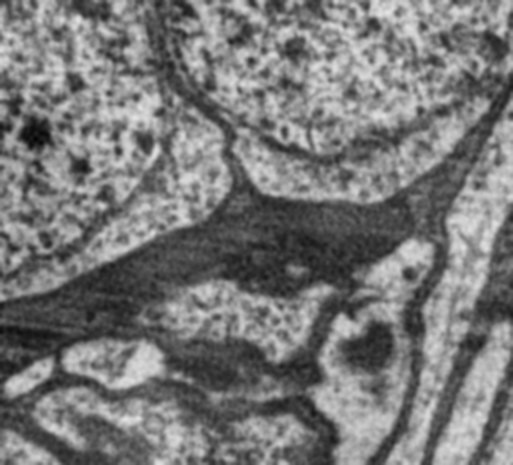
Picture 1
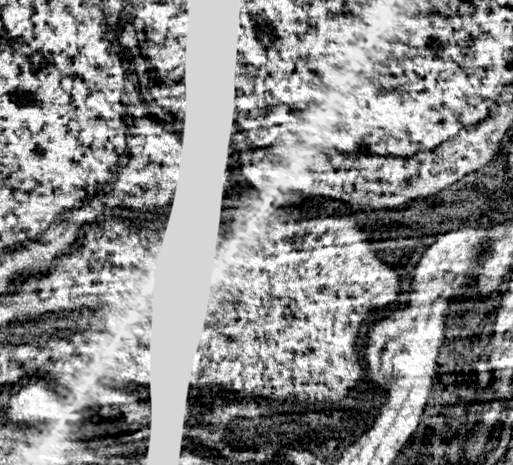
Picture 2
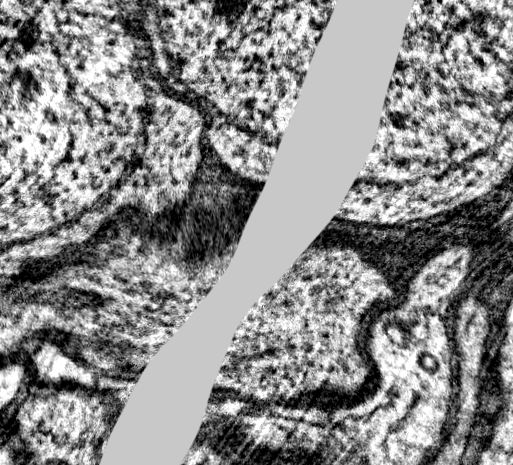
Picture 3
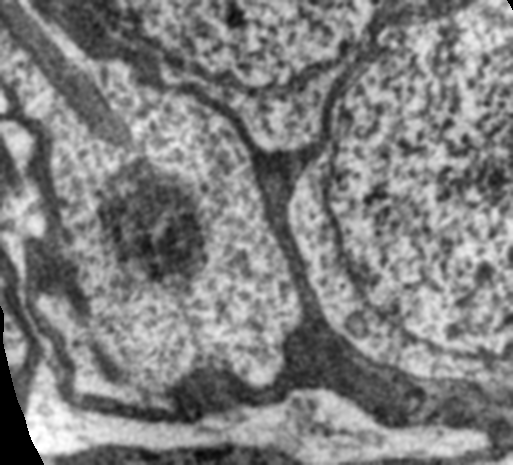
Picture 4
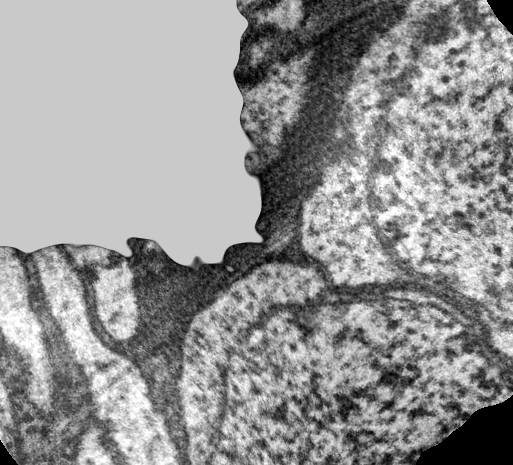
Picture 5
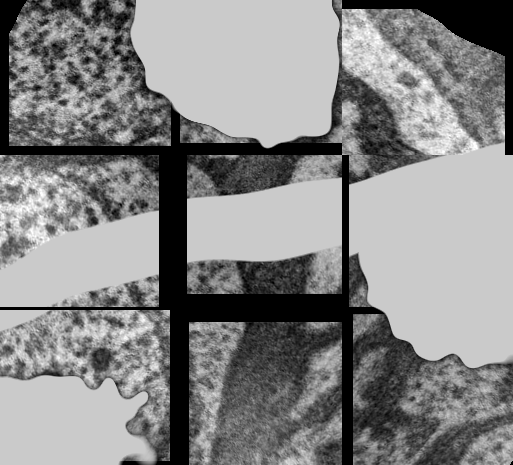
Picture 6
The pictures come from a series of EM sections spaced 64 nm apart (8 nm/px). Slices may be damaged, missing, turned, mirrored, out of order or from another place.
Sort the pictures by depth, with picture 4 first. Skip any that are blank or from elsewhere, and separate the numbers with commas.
4, 2, 3, 5, 1, 6

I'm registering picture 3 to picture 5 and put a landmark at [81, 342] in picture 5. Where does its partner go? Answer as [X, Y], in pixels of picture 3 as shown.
[490, 272]

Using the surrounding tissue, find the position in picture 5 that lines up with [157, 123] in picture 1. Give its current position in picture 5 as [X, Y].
[398, 251]

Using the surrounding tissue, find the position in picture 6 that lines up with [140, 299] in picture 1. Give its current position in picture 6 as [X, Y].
[265, 414]

